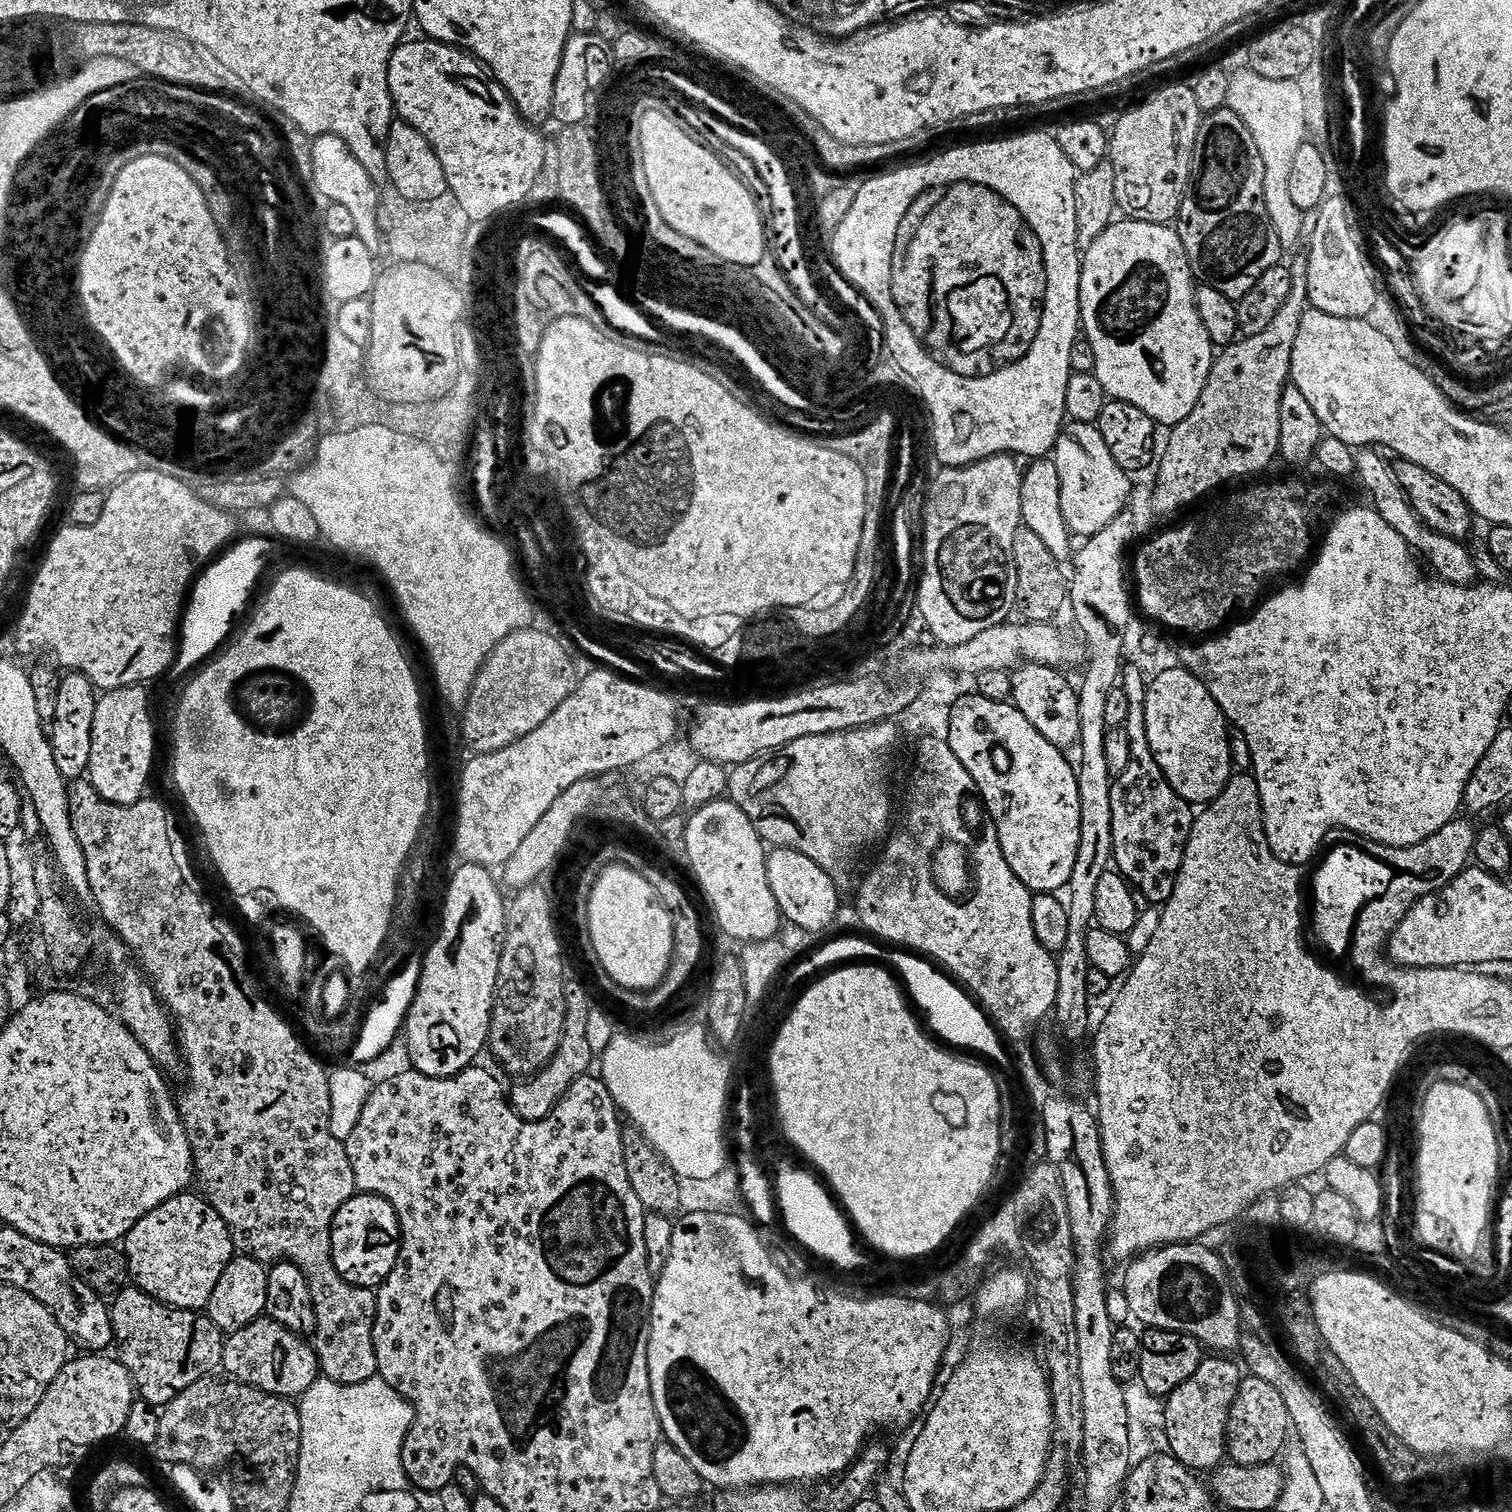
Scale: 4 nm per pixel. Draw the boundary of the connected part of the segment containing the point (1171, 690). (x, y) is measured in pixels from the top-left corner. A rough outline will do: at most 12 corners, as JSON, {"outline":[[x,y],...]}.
{"outline":[[1195,672],[1157,673],[1149,748],[1180,800],[1234,775],[1229,721]]}

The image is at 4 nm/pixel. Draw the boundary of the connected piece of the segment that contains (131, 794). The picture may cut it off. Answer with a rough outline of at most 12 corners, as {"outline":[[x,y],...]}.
{"outline":[[145,685],[100,694],[86,780],[107,804],[145,799],[156,760]]}

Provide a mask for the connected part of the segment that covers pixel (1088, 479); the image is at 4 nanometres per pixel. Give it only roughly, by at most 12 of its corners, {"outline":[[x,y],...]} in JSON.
{"outline":[[1099,427],[1054,451],[1062,514],[1091,538],[1131,498]]}

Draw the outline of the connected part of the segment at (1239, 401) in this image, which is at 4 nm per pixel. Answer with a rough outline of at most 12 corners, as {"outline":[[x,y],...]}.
{"outline":[[1296,312],[1215,357],[1157,517],[1280,456]]}

